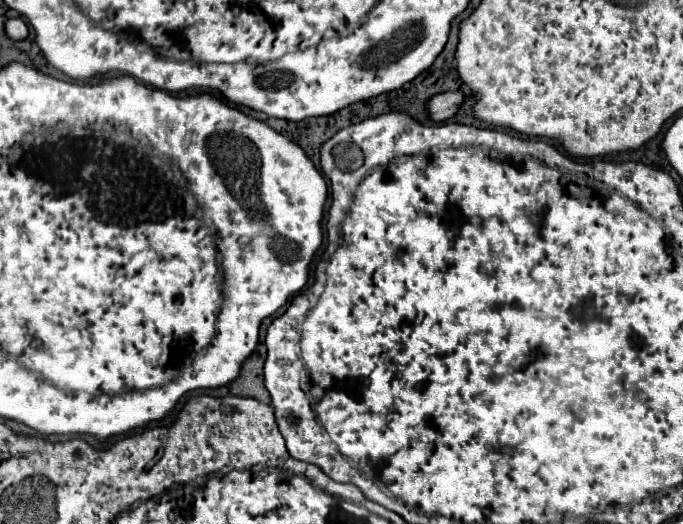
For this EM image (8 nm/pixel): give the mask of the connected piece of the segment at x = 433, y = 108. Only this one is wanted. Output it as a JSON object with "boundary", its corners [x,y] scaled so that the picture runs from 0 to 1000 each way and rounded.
{"boundary":[[[650,176],[650,179],[638,179],[627,191],[624,206],[627,206],[627,221],[633,233],[647,233],[659,221],[665,221],[665,214],[671,210],[671,198],[676,195],[676,179],[673,176]]]}

